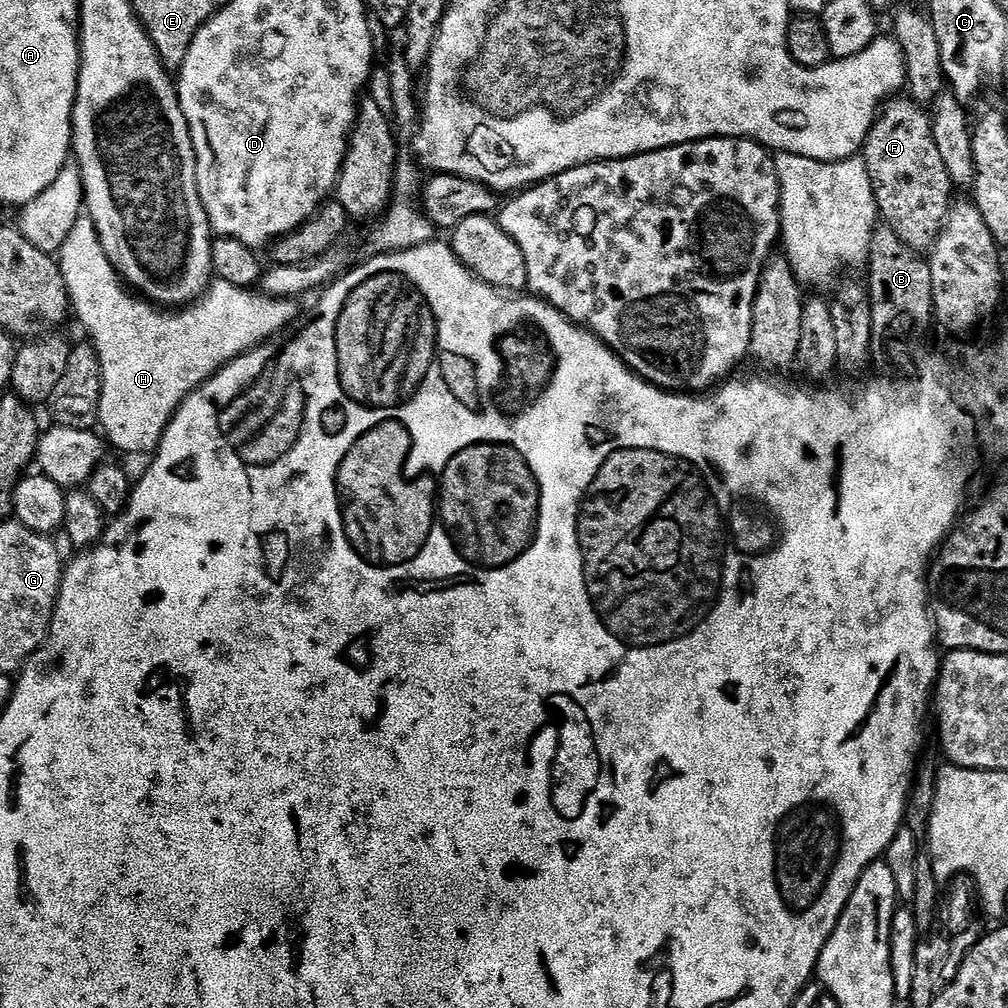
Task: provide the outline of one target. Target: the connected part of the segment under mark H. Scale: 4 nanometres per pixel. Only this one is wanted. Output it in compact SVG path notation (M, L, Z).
M86 214L80 215L74 222L59 250L58 263L66 282L71 311L88 331L87 339L100 359L101 400L98 419L104 427L103 435L107 443L111 447L113 444L120 452L155 453L178 406L199 384L237 356L271 341L268 339L275 332L282 331L296 316L295 299L270 296L252 288L230 286L230 282L218 279L213 279L195 300L179 310L157 306L121 280L110 258L102 250L94 222Z

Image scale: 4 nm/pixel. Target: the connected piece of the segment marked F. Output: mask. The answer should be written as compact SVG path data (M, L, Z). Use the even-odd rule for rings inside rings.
M893 95L871 121L871 127L862 145L862 159L870 174L876 211L883 223L892 228L894 234L902 238L902 242L914 249L923 249L935 237L940 221L948 212L948 206L954 198L954 194L951 194L954 191L952 179L942 163L942 154L938 154L938 146L934 143L931 115L907 95Z

